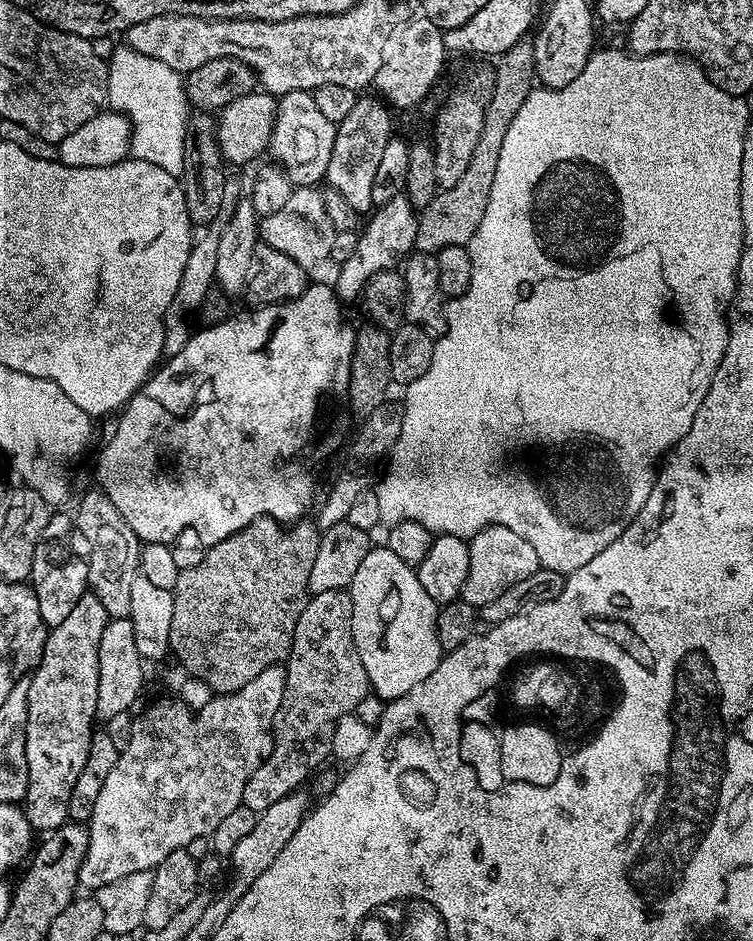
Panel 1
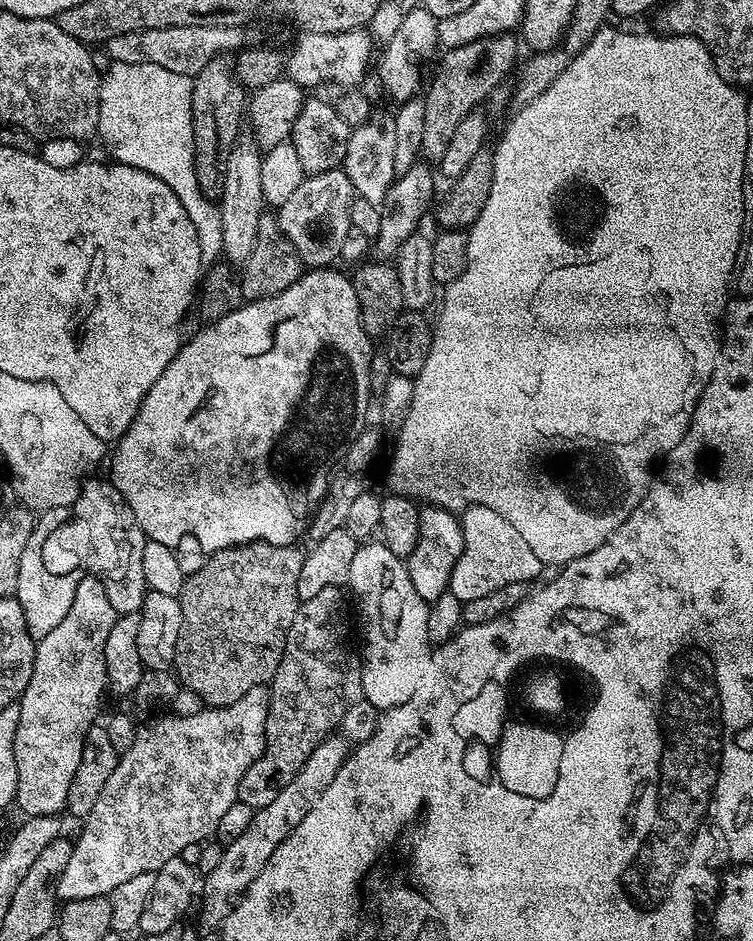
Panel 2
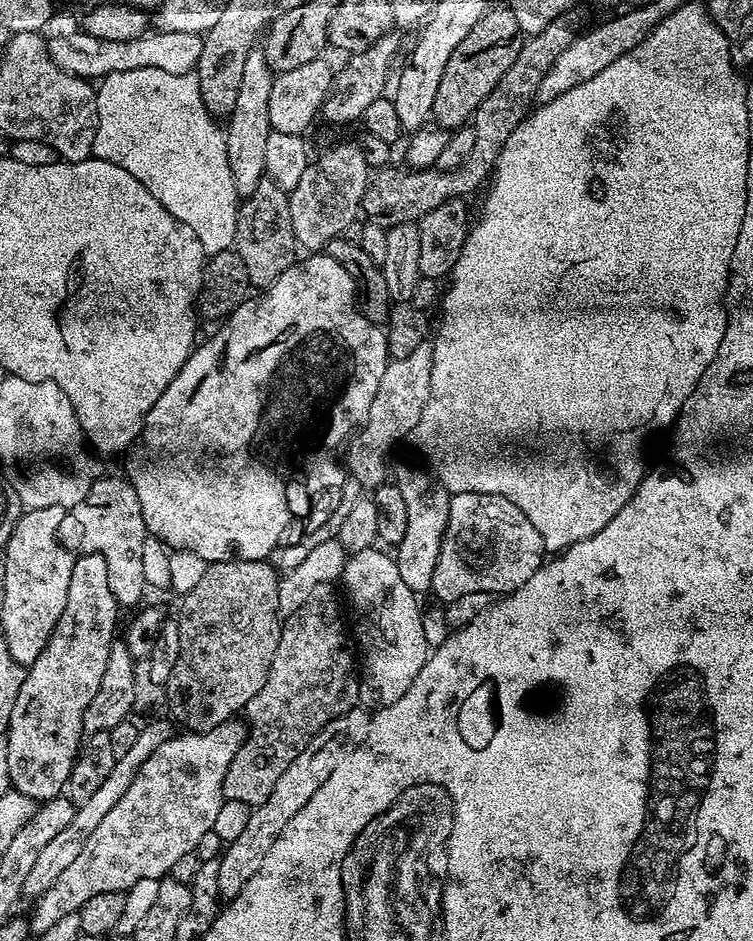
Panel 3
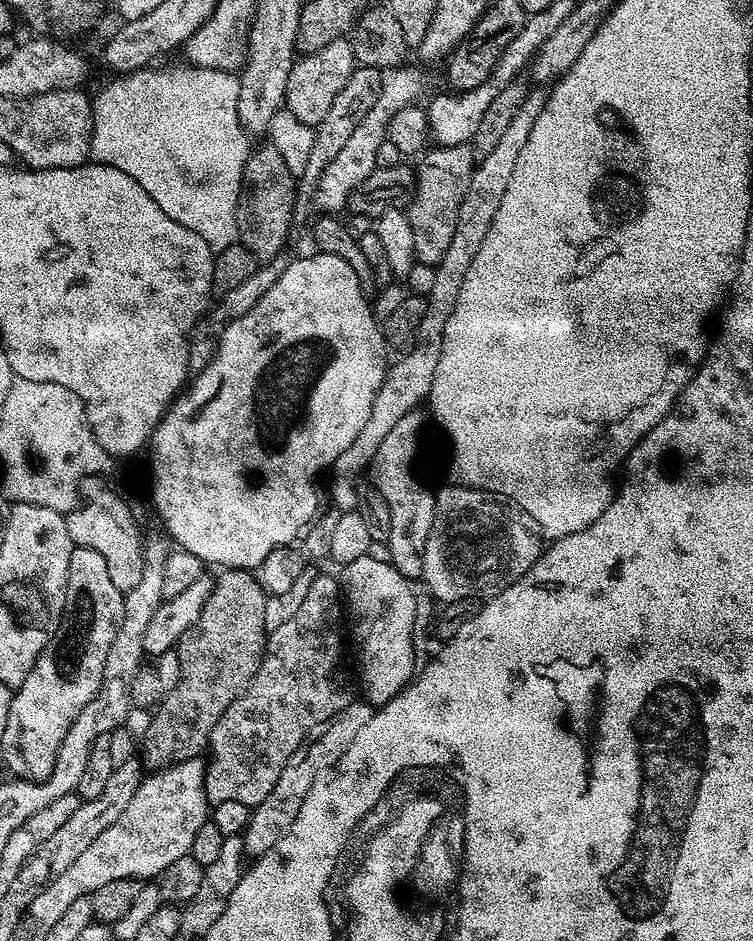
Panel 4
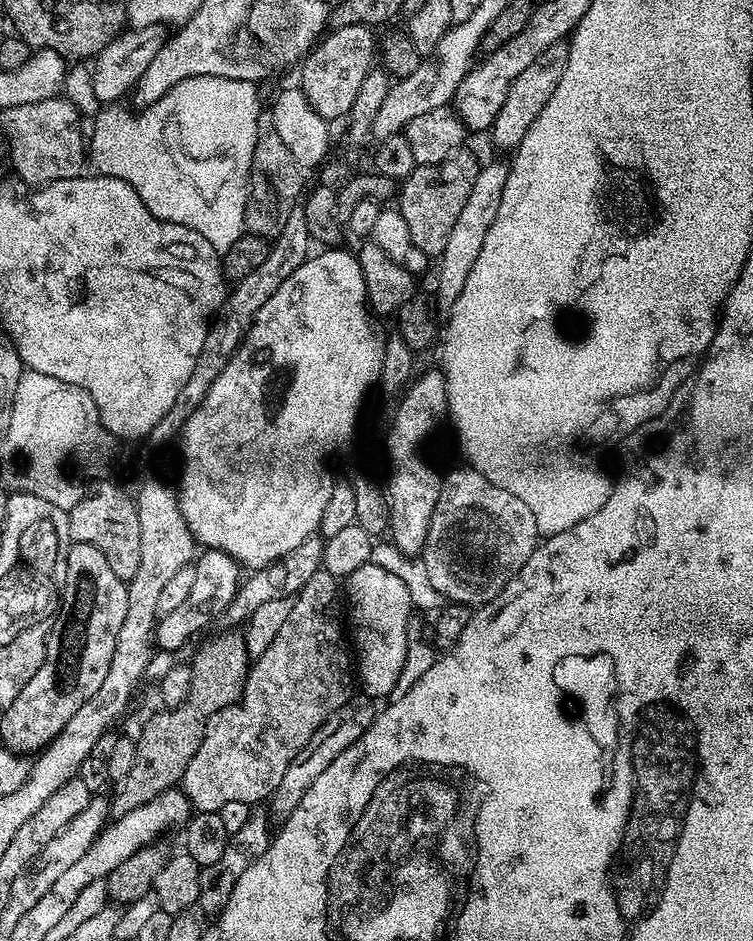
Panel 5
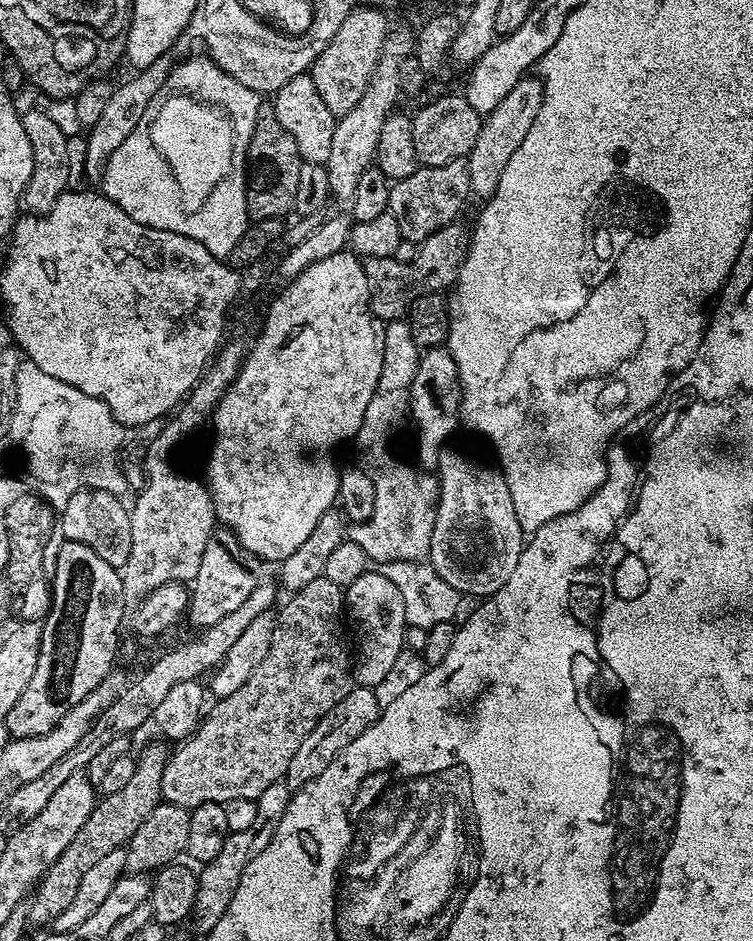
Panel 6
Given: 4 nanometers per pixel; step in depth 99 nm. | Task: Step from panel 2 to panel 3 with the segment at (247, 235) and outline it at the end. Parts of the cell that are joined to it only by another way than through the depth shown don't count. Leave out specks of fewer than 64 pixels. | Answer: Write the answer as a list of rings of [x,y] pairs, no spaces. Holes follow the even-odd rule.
[[[253,49],[246,58],[245,72],[242,74],[234,110],[229,113],[225,127],[227,138],[227,158],[234,177],[235,190],[239,197],[249,196],[258,182],[265,177],[267,139],[271,132],[269,104],[270,90],[273,89],[274,74],[265,62],[263,51]]]

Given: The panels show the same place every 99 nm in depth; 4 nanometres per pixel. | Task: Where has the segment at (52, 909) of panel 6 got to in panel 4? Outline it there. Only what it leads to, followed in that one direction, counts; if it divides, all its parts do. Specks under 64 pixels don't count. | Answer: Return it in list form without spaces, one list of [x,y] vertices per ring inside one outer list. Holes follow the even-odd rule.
[[[224,570],[215,577],[212,593],[206,598],[196,623],[180,636],[175,651],[180,659],[180,677],[173,688],[163,693],[164,701],[156,708],[148,729],[142,736],[142,760],[149,769],[159,770],[183,760],[193,760],[201,755],[200,751],[209,747],[208,739],[222,714],[250,686],[254,674],[264,656],[266,629],[264,614],[268,596],[264,587],[256,581],[255,575],[248,570]]]

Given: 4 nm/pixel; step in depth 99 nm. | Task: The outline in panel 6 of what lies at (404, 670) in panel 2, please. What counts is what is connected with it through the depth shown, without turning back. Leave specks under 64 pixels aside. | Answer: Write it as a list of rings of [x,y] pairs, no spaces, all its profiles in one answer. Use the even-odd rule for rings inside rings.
[[[367,570],[346,587],[346,616],[354,637],[355,683],[362,688],[375,689],[376,684],[382,682],[393,668],[399,652],[406,646],[404,630],[409,625],[402,594],[389,579]]]

